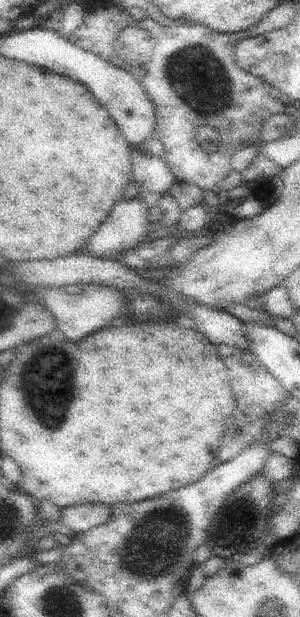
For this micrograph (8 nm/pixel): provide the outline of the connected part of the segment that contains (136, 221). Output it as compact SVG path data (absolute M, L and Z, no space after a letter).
M139 198L117 202L109 217L81 250L88 256L103 259L135 251L145 240L146 233L155 227L147 218L148 212L149 208Z

